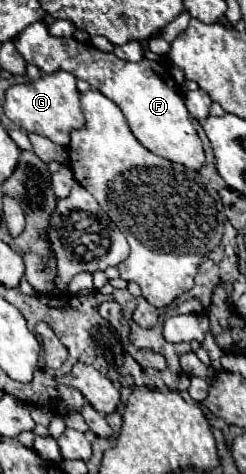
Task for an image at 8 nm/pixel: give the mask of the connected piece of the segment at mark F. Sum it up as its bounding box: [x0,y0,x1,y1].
[16,22,206,170]

